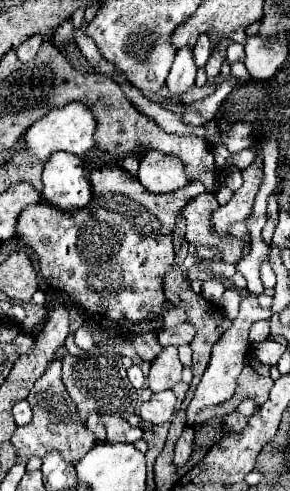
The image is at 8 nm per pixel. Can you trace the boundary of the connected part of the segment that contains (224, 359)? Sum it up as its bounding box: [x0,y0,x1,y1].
[186,294,272,424]

